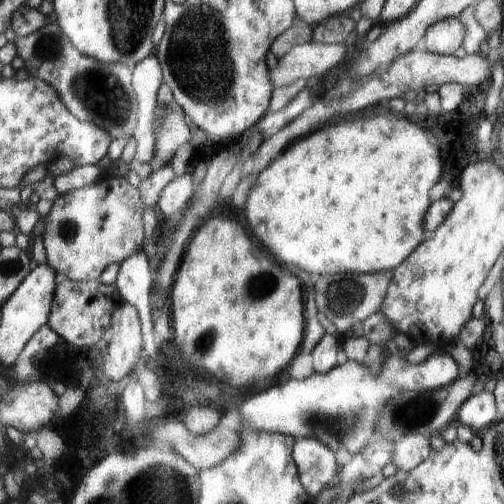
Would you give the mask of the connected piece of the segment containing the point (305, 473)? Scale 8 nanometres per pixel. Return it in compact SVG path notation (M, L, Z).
M315 437L298 438L292 450L302 485L312 498L324 486L336 486L336 460L325 443Z

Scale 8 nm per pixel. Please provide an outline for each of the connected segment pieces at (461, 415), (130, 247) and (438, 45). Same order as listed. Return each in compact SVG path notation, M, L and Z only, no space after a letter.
M483 391L470 396L459 408L455 423L476 430L488 426L496 418L497 404L492 393Z
M122 173L106 174L99 182L87 188L62 194L53 212L44 220L46 228L43 241L48 263L60 277L65 276L76 281L99 281L112 264L122 265L135 255L146 252L145 208L140 188L134 188Z
M460 17L446 18L427 29L421 47L438 55L454 55L462 47L465 33Z

